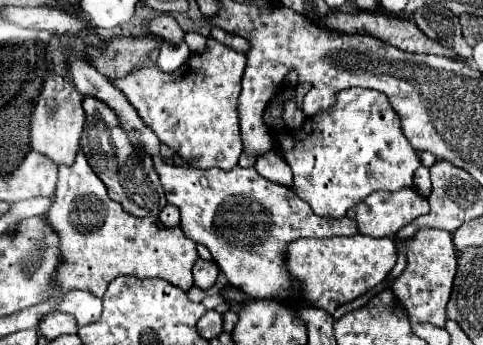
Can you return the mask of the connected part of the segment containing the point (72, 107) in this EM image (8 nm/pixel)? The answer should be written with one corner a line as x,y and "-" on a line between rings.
51,73
43,85
43,91
37,99
37,105
31,117
31,149
49,157
57,165
71,167
77,157
79,141
85,125
85,113
81,103
83,103
83,97
77,93
75,85
69,79
63,79

